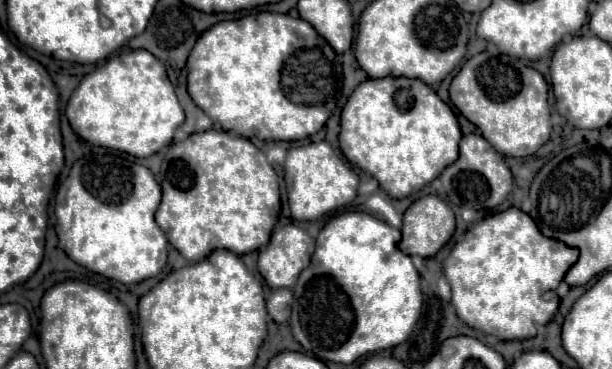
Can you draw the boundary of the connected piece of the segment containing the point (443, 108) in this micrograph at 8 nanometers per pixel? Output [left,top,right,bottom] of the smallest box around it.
[339,78,461,198]

